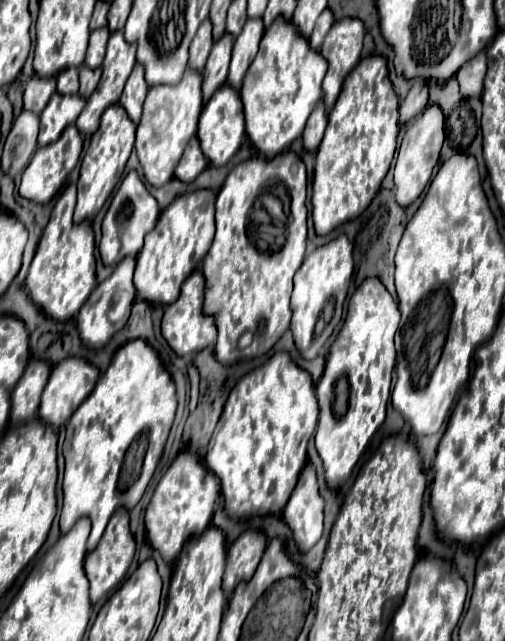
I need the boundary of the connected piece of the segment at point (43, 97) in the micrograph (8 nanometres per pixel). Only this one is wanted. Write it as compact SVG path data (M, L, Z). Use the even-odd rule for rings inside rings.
M33 75L25 87L25 109L39 115L53 93L55 93L55 77Z

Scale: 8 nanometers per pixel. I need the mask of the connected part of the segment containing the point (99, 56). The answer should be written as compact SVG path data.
M101 27L101 29L91 31L89 49L87 49L87 57L85 57L85 65L89 65L91 69L95 69L95 67L101 65L101 61L103 61L103 57L105 57L107 39L109 39L109 29L107 29L107 27Z

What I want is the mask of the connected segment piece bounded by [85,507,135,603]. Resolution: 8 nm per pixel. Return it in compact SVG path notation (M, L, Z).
M121 507L109 519L107 529L105 529L99 545L93 551L89 551L85 557L85 573L87 573L87 579L91 583L91 601L93 603L119 587L119 583L123 581L123 577L133 561L133 555L135 555L135 539L129 531L129 513Z

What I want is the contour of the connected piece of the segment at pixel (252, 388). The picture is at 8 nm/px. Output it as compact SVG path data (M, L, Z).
M285 351L239 379L227 397L205 457L207 467L221 481L225 511L231 517L281 513L307 463L307 443L315 433L317 415L313 379Z

